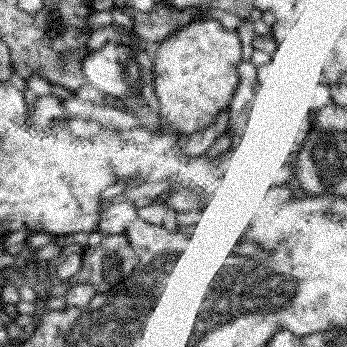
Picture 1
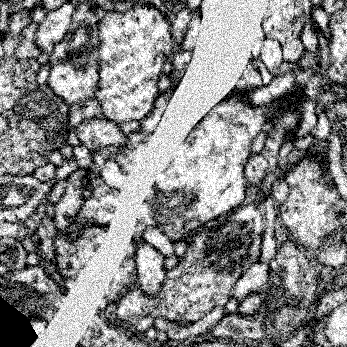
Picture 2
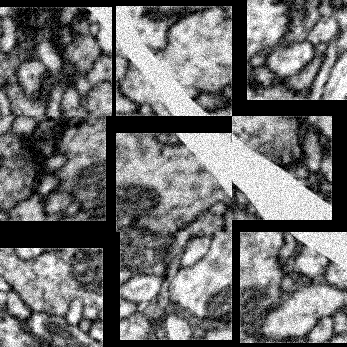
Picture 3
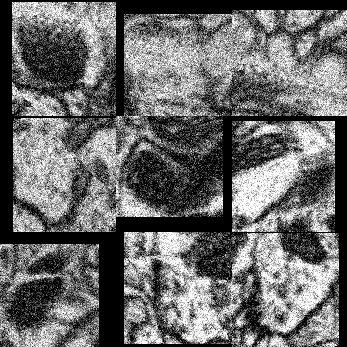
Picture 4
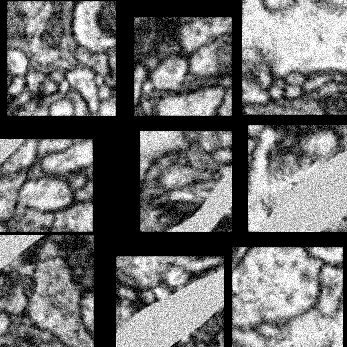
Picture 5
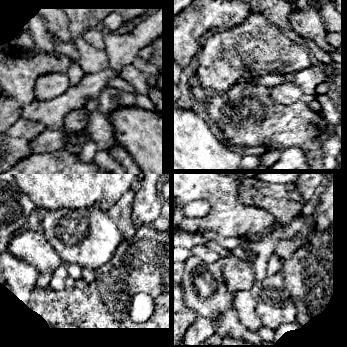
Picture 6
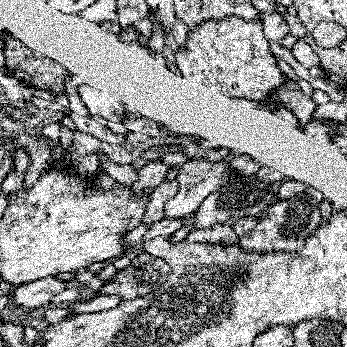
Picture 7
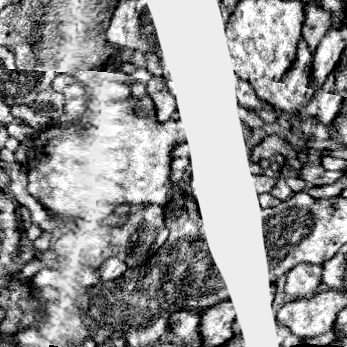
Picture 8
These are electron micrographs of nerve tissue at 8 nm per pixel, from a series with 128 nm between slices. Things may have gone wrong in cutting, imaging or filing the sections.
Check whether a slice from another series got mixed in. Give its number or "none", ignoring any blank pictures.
4

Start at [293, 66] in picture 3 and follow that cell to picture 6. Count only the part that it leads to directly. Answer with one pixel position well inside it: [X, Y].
[29, 128]

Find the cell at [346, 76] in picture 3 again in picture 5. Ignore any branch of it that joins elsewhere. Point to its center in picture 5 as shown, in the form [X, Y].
[24, 155]

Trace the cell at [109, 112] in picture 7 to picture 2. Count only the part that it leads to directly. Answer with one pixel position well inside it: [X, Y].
[74, 72]

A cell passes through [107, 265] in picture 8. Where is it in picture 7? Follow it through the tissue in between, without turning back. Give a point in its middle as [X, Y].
[101, 303]

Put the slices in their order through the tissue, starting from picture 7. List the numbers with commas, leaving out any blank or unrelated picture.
7, 1, 8, 5, 6, 2, 3

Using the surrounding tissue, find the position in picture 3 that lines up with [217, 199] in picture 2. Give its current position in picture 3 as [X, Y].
[142, 221]

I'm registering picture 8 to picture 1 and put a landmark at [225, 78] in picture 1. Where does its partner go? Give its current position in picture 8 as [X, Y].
[292, 54]

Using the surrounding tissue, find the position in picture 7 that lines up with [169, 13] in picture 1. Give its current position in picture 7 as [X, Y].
[188, 1]

